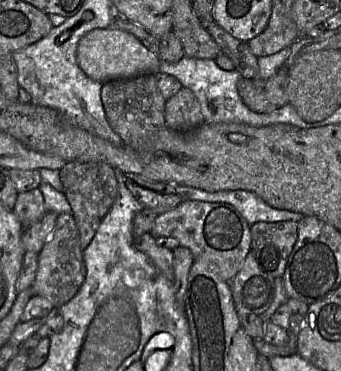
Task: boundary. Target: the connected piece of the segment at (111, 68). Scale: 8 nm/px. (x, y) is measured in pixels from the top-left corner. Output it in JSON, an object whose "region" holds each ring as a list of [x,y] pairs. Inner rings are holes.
{"region":[[[114,26],[98,28],[85,34],[79,41],[76,60],[81,70],[101,84],[117,79],[133,78],[142,74],[157,74],[161,60],[133,35]]]}

